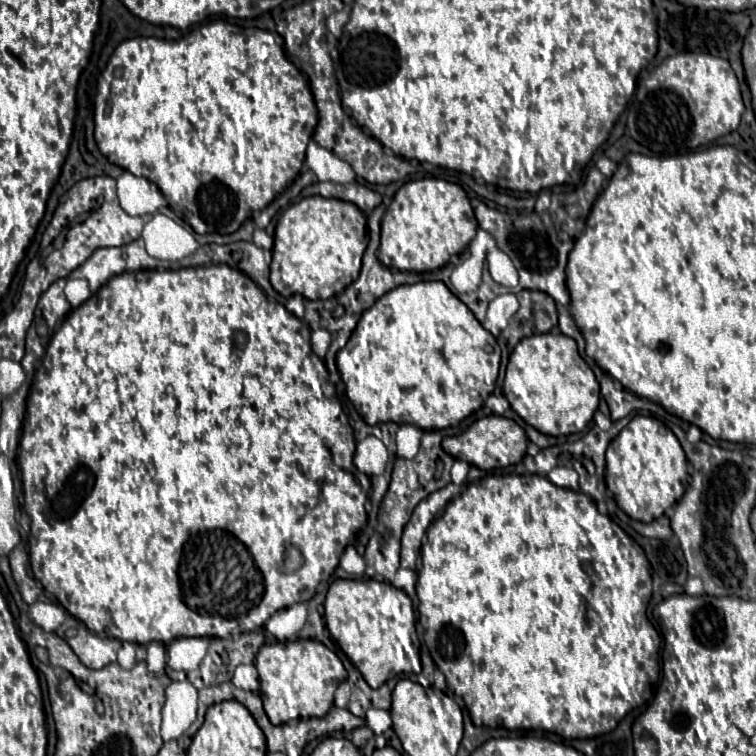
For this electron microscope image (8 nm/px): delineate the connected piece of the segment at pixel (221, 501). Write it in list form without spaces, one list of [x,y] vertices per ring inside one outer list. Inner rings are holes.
[[[227,264],[125,272],[111,278],[85,304],[65,316],[47,346],[29,394],[17,462],[23,480],[25,512],[31,518],[29,556],[33,574],[71,616],[81,618],[91,632],[105,632],[109,638],[131,644],[171,642],[183,636],[227,638],[233,632],[259,630],[277,610],[289,608],[301,600],[311,600],[317,586],[331,578],[339,566],[341,554],[355,544],[357,534],[367,524],[365,502],[371,482],[369,476],[359,472],[353,464],[353,428],[329,382],[323,360],[313,354],[309,344],[311,330],[307,322],[295,318],[283,304],[269,302],[251,278]],[[51,450],[57,450],[57,468],[51,468]],[[275,516],[281,518],[279,528],[285,545],[299,546],[305,558],[305,564],[295,574],[263,570],[267,568],[263,538],[259,538],[259,542],[249,538],[249,528],[263,530]]]

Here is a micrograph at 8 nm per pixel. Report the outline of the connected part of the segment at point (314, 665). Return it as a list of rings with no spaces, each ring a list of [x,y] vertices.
[[[315,640],[265,644],[255,656],[255,668],[261,680],[261,700],[271,724],[285,724],[293,718],[323,718],[333,706],[339,682],[347,678],[339,656]]]

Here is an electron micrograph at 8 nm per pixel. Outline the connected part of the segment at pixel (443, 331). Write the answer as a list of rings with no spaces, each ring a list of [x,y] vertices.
[[[417,282],[417,284],[399,286],[391,292],[387,292],[387,296],[381,296],[367,312],[363,312],[355,332],[351,334],[351,340],[347,342],[347,346],[337,356],[337,368],[339,368],[339,374],[345,382],[345,390],[347,390],[349,400],[353,402],[355,410],[361,414],[361,418],[367,424],[397,422],[397,424],[413,424],[421,430],[443,430],[449,426],[457,426],[461,420],[465,420],[469,414],[473,414],[475,410],[479,410],[483,406],[483,402],[487,400],[487,396],[495,388],[495,380],[497,380],[497,372],[499,372],[499,360],[501,360],[499,348],[497,348],[497,342],[491,336],[491,332],[487,332],[479,324],[479,320],[473,316],[473,312],[443,282]]]

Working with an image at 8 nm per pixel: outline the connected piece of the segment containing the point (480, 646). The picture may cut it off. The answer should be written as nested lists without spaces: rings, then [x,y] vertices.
[[[493,473],[481,478],[477,484],[467,486],[427,528],[421,548],[421,568],[417,574],[419,624],[423,626],[423,640],[437,668],[445,674],[447,686],[457,698],[463,698],[475,726],[503,726],[507,730],[549,730],[563,738],[593,738],[613,730],[619,720],[635,706],[625,668],[659,668],[661,640],[647,620],[647,605],[651,598],[651,569],[644,551],[607,514],[601,514],[587,494],[559,488],[545,476]]]

